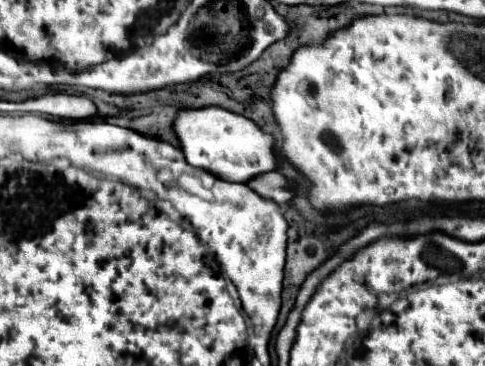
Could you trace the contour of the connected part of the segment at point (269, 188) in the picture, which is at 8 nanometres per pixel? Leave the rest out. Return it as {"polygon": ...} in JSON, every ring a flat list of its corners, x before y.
{"polygon":[[272,171,272,173,262,173,258,177,252,177,248,183,246,183,250,189,254,189,260,197,264,199,272,199,276,203,288,203,294,193,288,189,288,179,282,177,280,173]]}

